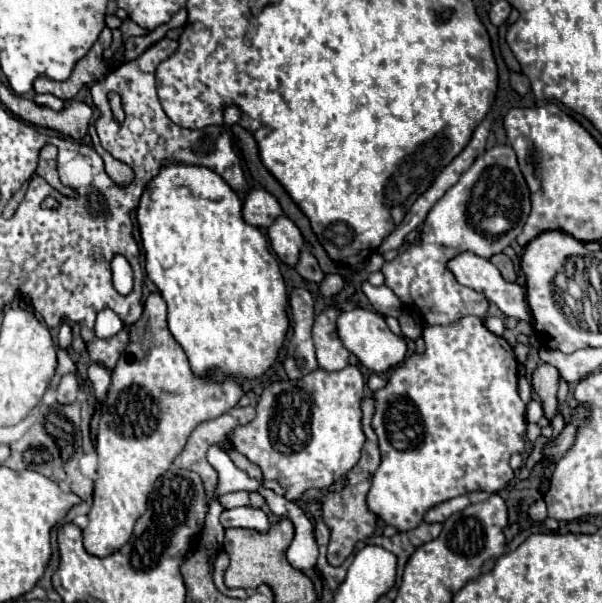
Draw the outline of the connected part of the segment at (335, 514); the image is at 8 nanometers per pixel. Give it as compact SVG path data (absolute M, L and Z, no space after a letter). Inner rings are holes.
M367 397L363 399L361 403L361 409L363 409L363 419L361 419L361 425L363 425L363 431L367 435L367 443L363 445L363 451L361 451L361 459L355 463L355 467L345 475L345 487L341 491L329 491L329 489L309 489L303 493L303 503L313 503L313 501L319 501L321 503L321 515L323 515L323 521L325 525L331 529L331 543L329 543L329 551L327 551L327 561L331 565L341 565L353 551L355 543L357 541L363 541L367 539L373 531L375 531L375 525L377 525L377 517L367 509L367 503L365 503L365 495L371 487L371 477L373 473L377 471L379 463L381 463L381 453L379 453L379 443L377 443L377 435L371 427L371 419L373 419L373 413L375 413L375 399L373 397Z

